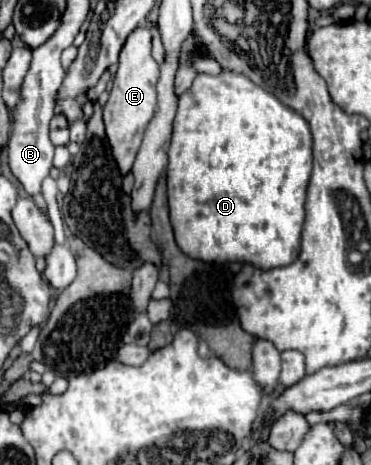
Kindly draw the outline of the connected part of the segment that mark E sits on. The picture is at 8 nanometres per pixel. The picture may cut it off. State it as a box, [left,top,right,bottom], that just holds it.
[104,24,160,174]

